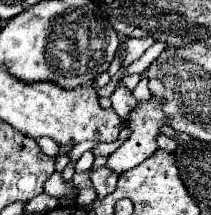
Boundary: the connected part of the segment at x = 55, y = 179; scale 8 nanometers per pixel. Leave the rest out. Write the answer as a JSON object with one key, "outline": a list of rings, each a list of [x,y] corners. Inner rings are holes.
{"outline":[[[53,173],[53,175],[49,177],[49,181],[45,183],[45,193],[51,195],[51,197],[63,197],[63,195],[75,197],[75,195],[77,195],[73,183],[65,183],[63,177],[61,177],[61,173]]]}

